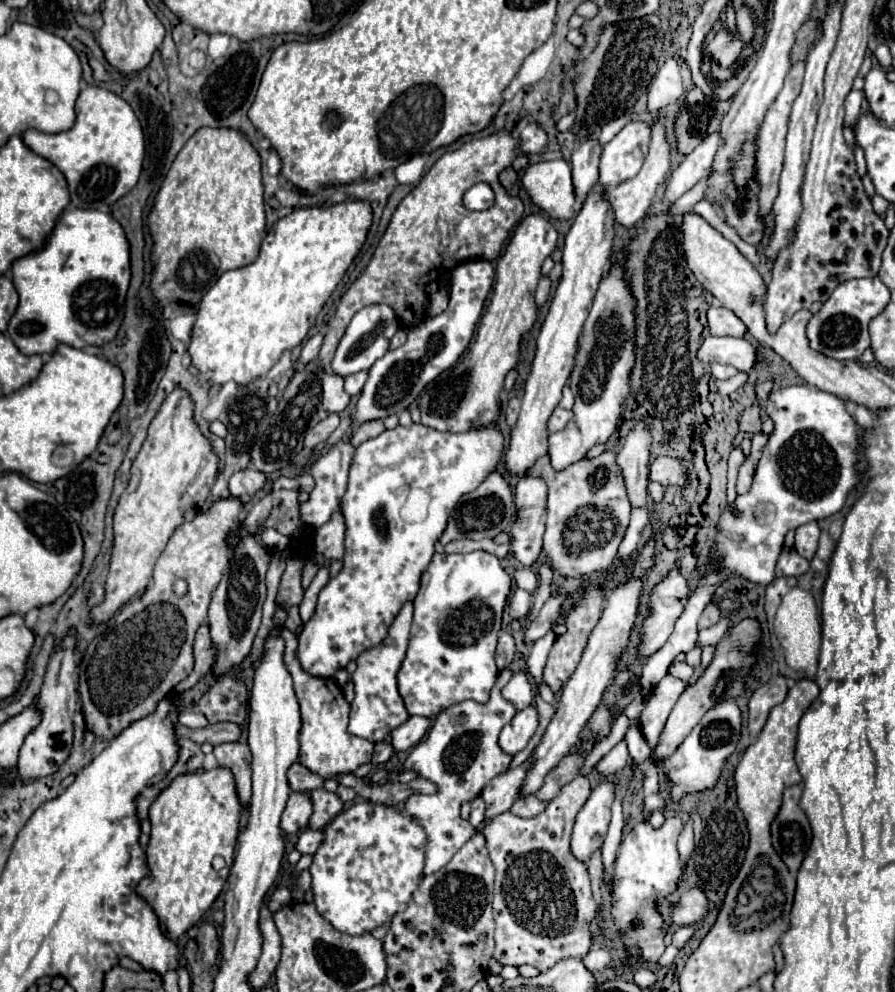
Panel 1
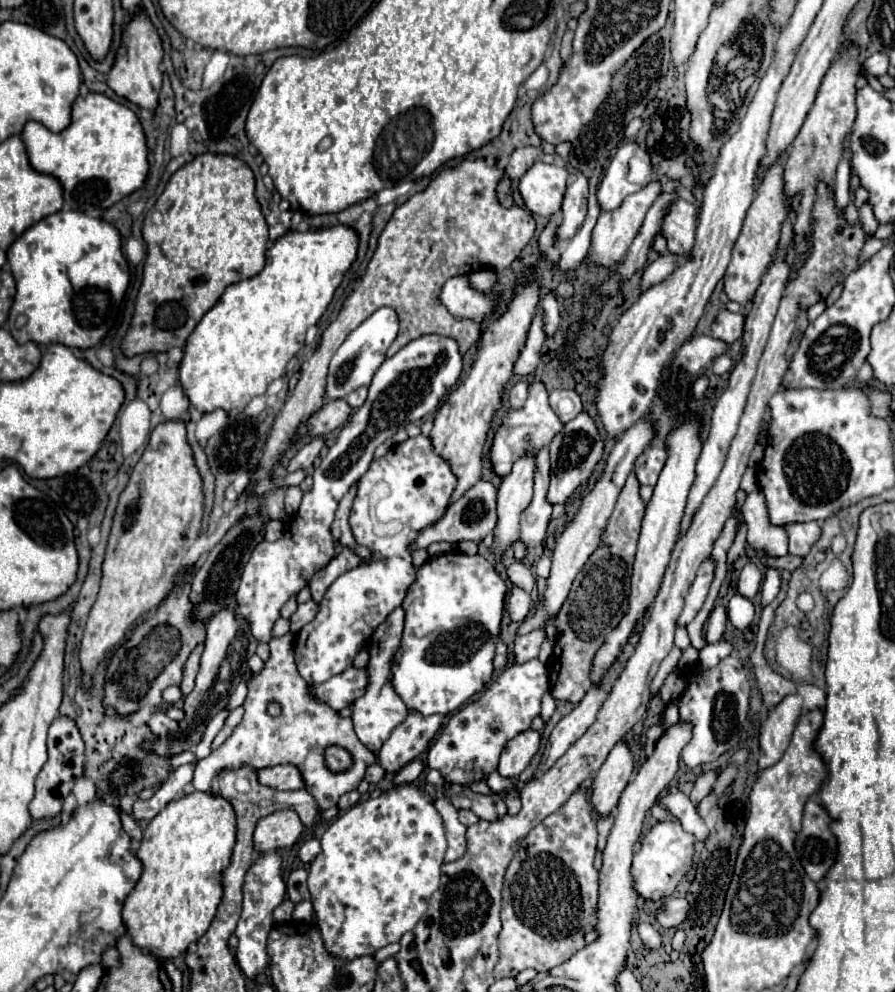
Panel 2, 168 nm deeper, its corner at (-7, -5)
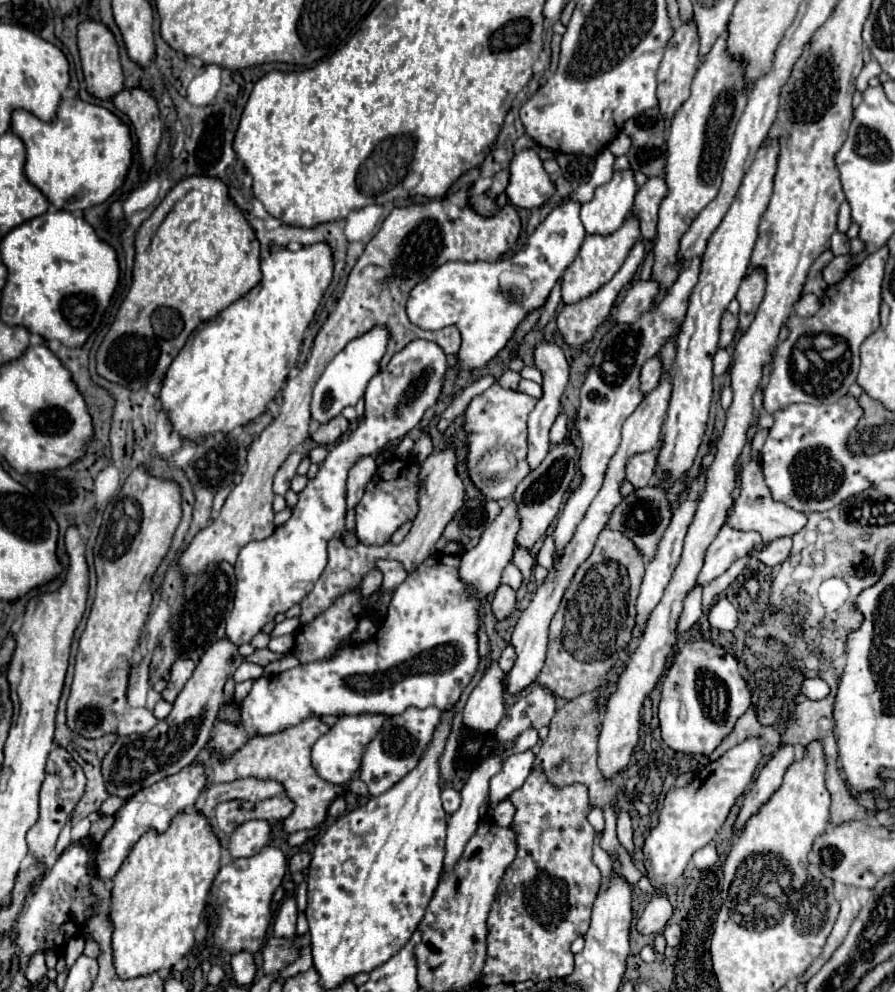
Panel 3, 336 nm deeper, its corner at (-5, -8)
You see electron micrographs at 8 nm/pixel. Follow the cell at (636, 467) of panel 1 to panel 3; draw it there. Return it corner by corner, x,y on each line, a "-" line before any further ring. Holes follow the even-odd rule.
604,528
596,540
592,554
576,570
570,586
564,592
560,608
550,624
546,664
538,676
538,682
546,684
554,692
554,696
572,700
584,692
592,692
594,688
598,688
608,680
610,670
618,660
622,660
624,648
632,640
632,628
636,624
636,598
642,578
644,578
644,560
638,556
634,544
630,544
626,536
618,536
618,532
610,532
608,528

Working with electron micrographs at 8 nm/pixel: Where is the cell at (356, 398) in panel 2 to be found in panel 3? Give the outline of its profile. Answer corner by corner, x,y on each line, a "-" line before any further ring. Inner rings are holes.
360,400
356,406
350,406
342,412
342,416
348,420
348,422
354,422
354,420
360,420
364,416
364,400

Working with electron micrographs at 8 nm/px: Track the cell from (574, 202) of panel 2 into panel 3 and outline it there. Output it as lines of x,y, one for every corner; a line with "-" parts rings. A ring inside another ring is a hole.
564,200
558,204
528,236
526,248
518,250
514,256
498,260
498,262
446,262
438,270
434,270
422,284
418,284
408,300
408,318
418,324
456,324
462,334
462,346
458,352
458,370
476,370
486,366
512,338
520,322
526,316
540,308
554,284
560,280
564,270
576,260
580,244
586,236
580,222
580,204
574,200

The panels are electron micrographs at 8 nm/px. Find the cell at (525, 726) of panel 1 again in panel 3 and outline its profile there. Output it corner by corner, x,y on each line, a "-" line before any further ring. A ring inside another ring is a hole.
526,750
522,754
512,754
506,760
504,768
490,780
490,804
492,806
506,800
514,790
522,788
528,774
532,772
532,762
534,762
532,750

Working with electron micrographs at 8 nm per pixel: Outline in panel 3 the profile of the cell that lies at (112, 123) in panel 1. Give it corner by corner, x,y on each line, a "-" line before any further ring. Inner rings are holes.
80,98
72,100
62,100
58,106
58,112
54,120
42,122
36,118
32,112
26,110
14,110
12,112
12,124
10,130
22,138
26,144
26,178
46,196
46,200
58,208
58,210
68,210
68,212
82,212
90,206
102,204
108,200
124,182
126,172
132,164
132,140
130,140
130,130
126,124
122,124
110,110
82,102

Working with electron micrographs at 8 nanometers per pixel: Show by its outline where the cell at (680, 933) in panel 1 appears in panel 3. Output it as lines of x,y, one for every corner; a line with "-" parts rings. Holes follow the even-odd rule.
668,924
668,926
664,928
664,934
662,934
662,936
666,938
666,944
668,944
668,946
676,946
676,944
680,942
680,938
682,938
680,926
678,926
678,924

